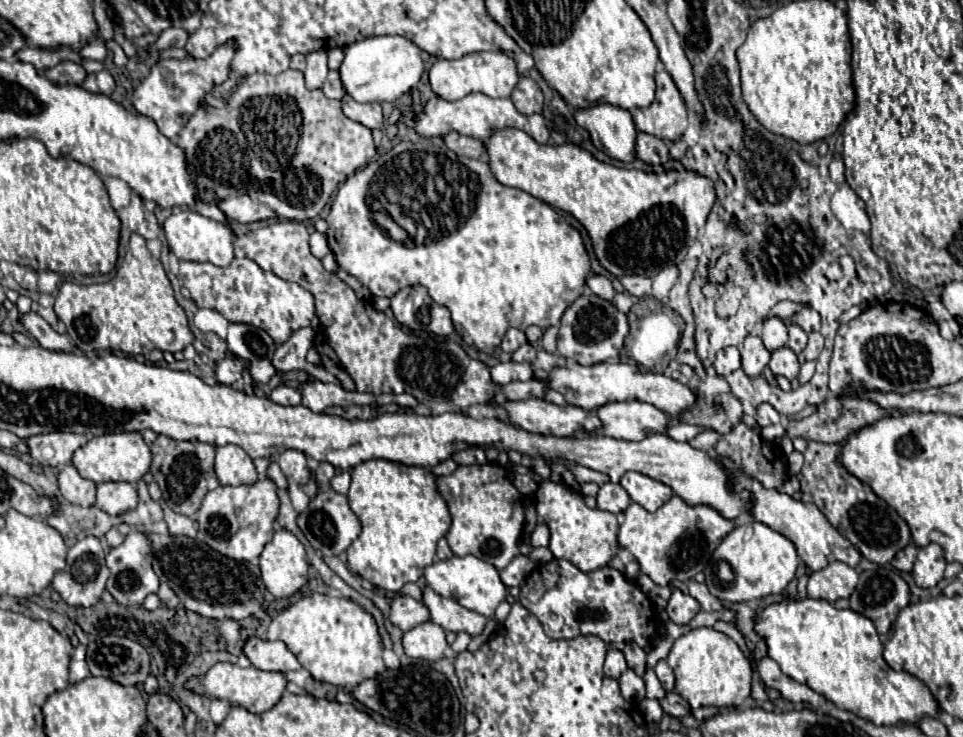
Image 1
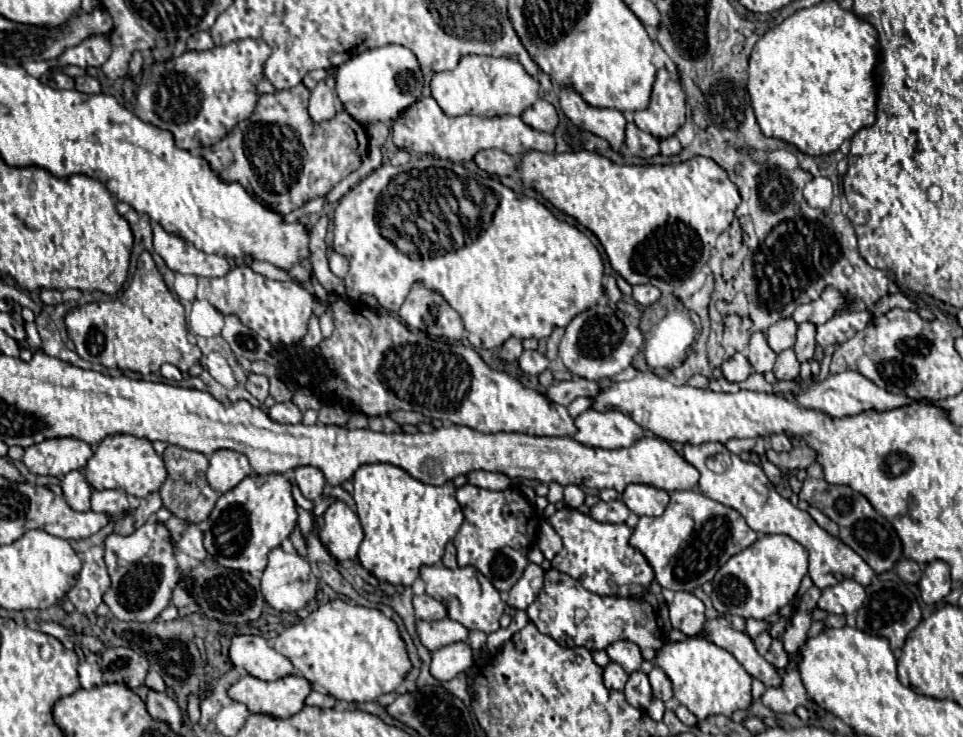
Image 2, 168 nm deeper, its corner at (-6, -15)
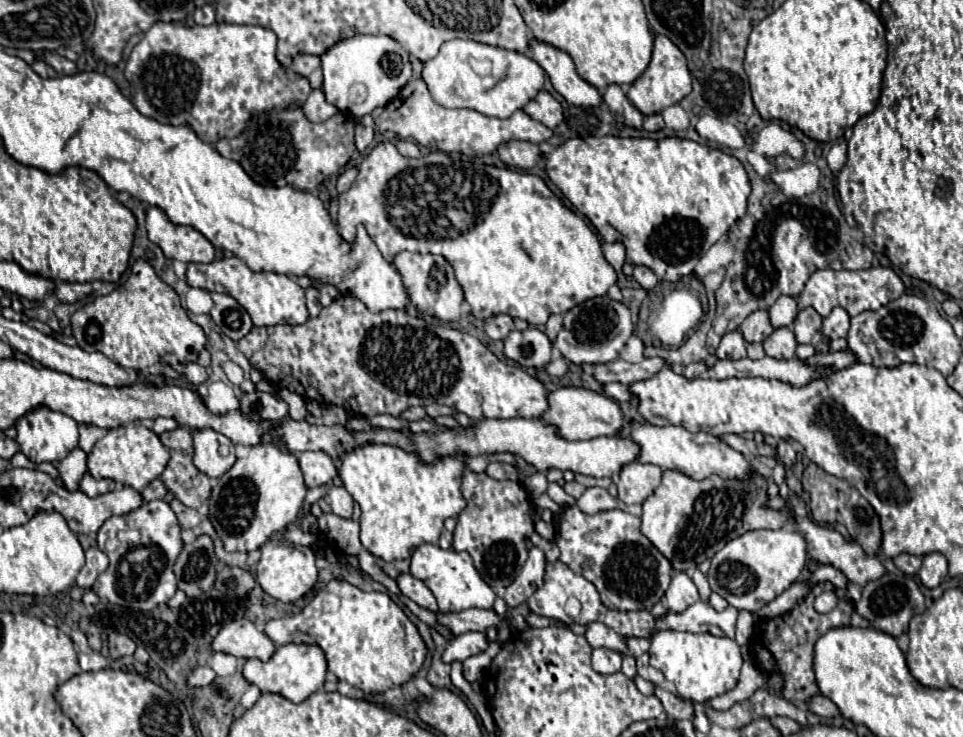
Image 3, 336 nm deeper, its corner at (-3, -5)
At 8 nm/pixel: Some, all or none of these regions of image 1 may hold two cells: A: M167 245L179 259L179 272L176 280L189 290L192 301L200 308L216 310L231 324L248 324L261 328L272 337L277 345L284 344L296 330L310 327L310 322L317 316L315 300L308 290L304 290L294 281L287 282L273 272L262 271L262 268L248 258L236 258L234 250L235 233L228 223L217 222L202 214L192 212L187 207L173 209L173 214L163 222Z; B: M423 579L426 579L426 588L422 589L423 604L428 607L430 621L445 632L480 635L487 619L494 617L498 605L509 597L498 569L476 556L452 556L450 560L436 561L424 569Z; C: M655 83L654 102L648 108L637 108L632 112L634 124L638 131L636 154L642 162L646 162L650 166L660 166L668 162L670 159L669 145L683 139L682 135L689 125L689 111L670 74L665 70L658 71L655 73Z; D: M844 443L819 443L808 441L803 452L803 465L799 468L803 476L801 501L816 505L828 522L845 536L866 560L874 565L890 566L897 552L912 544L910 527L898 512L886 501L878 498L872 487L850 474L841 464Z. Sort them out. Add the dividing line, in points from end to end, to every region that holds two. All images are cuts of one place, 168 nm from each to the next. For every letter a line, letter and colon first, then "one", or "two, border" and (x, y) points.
A: two, border (235, 257), (229, 264), (224, 266), (218, 266), (208, 261), (179, 260)
B: two, border (426, 585), (438, 594), (451, 597), (464, 607), (477, 611), (487, 618)
C: two, border (638, 131), (644, 131), (657, 136), (669, 144)
D: one

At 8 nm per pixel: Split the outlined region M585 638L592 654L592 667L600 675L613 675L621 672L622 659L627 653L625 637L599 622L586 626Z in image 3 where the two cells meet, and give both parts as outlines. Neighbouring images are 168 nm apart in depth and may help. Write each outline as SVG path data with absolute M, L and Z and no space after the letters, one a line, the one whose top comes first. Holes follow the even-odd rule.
M599 622L589 623L586 626L585 638L589 643L590 648L605 648L611 649L611 651L617 651L617 653L626 654L627 645L625 645L625 637L622 637L620 633L607 627L607 625Z
M592 648L592 667L600 675L613 675L621 672L624 654L605 648Z

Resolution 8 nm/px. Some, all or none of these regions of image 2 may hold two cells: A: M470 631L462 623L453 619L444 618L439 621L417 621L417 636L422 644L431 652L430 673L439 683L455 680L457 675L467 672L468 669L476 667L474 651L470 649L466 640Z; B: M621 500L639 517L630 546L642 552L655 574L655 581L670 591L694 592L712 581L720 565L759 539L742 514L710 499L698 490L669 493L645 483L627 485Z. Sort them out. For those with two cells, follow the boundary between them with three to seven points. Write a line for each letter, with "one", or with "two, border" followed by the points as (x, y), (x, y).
A: two, border (465, 642), (451, 642), (431, 652)
B: two, border (669, 494), (667, 504), (660, 514), (657, 516), (643, 515), (639, 517)

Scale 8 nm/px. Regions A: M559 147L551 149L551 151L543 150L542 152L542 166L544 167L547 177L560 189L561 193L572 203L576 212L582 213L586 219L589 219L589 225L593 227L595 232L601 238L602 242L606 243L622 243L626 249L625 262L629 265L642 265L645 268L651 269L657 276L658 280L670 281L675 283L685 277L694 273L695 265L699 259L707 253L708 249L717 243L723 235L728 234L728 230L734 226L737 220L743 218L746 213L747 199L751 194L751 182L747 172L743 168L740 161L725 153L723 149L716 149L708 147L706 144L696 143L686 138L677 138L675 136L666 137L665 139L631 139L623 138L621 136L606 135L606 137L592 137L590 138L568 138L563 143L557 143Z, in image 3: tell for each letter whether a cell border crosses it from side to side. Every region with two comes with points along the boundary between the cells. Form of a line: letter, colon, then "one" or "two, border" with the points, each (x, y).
A: one

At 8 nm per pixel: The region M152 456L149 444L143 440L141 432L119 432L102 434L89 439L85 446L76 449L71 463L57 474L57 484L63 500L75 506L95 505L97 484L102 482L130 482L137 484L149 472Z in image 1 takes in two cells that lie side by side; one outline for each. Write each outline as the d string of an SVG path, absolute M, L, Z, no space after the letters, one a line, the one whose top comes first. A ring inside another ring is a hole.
M119 432L102 434L89 439L85 446L76 449L71 458L73 465L82 478L96 484L102 482L130 482L137 484L149 472L152 456L149 444L143 440L141 432Z
M68 465L57 474L57 484L63 500L75 506L89 507L95 505L97 484L82 478L73 465Z

